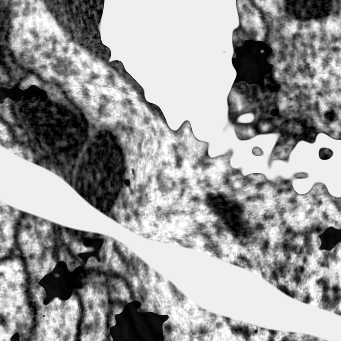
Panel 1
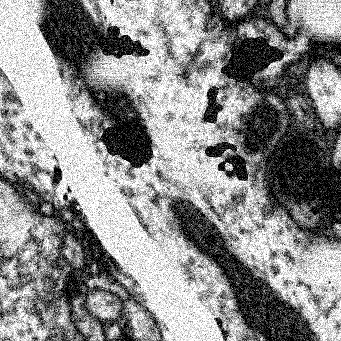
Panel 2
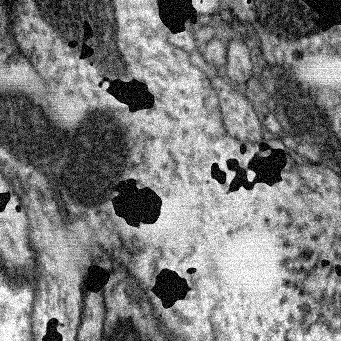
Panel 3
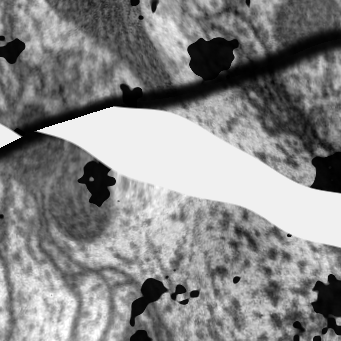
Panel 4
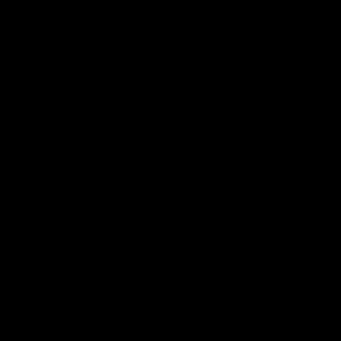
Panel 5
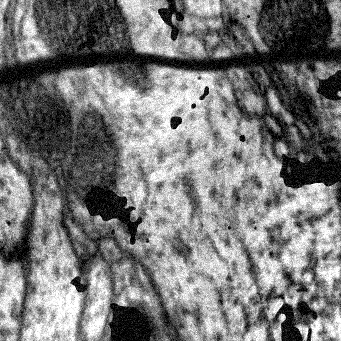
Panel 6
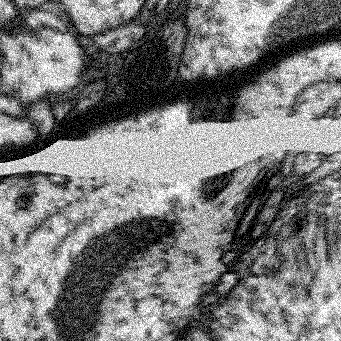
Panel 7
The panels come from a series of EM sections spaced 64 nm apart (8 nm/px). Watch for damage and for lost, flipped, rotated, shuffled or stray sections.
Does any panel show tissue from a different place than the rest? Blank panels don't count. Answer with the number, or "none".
none

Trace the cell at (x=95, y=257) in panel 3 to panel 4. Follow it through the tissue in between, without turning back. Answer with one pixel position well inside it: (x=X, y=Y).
(x=114, y=278)

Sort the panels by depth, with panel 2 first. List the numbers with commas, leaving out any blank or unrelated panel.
2, 7, 1, 4, 6, 3

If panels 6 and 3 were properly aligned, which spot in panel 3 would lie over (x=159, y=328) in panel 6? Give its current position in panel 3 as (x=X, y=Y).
(x=149, y=337)

